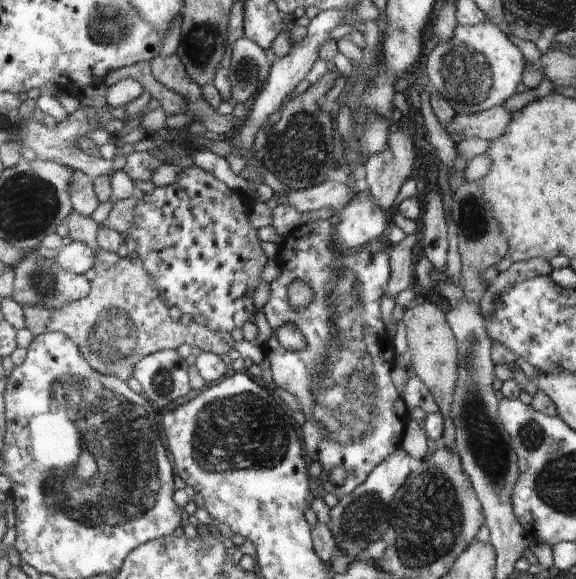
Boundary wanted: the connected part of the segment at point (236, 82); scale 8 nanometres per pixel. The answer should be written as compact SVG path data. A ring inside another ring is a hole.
M240 38L232 43L230 59L230 99L216 109L218 114L224 116L233 113L238 104L249 105L266 85L272 64L266 55L266 49L248 38Z

